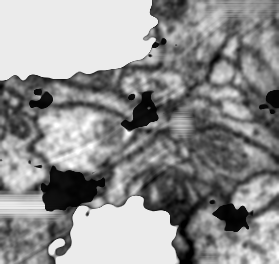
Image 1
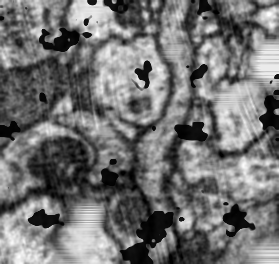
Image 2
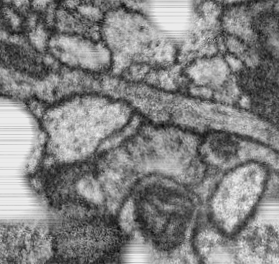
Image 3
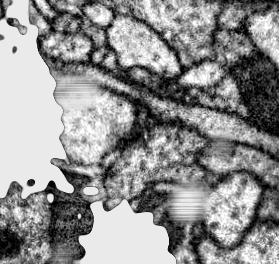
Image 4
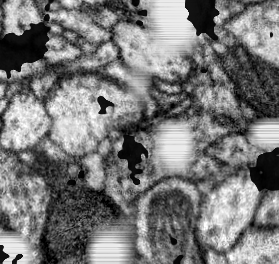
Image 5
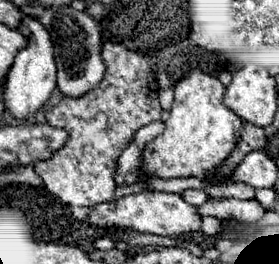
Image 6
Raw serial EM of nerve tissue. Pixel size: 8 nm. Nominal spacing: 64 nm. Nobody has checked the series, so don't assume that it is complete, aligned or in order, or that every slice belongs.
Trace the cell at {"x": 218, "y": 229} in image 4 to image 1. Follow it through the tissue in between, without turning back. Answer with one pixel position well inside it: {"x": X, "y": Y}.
{"x": 254, "y": 196}

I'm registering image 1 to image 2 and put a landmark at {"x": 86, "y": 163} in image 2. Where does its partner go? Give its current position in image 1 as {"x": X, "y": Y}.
{"x": 172, "y": 175}

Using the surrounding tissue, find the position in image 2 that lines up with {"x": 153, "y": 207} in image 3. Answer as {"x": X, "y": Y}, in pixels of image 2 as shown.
{"x": 59, "y": 152}

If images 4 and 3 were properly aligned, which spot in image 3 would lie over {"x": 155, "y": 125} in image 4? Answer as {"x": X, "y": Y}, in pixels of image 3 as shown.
{"x": 151, "y": 118}

